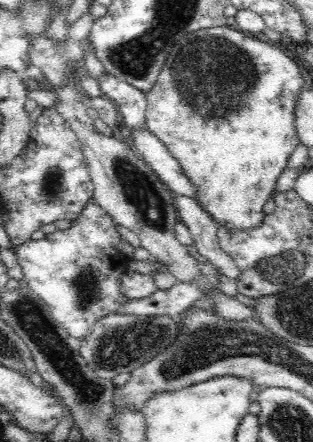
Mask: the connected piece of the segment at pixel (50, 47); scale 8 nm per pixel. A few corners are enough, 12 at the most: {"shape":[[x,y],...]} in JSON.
{"shape":[[76,20],[68,41],[36,34],[28,53],[53,89],[65,82],[65,67],[84,55],[80,40],[92,20]]}

